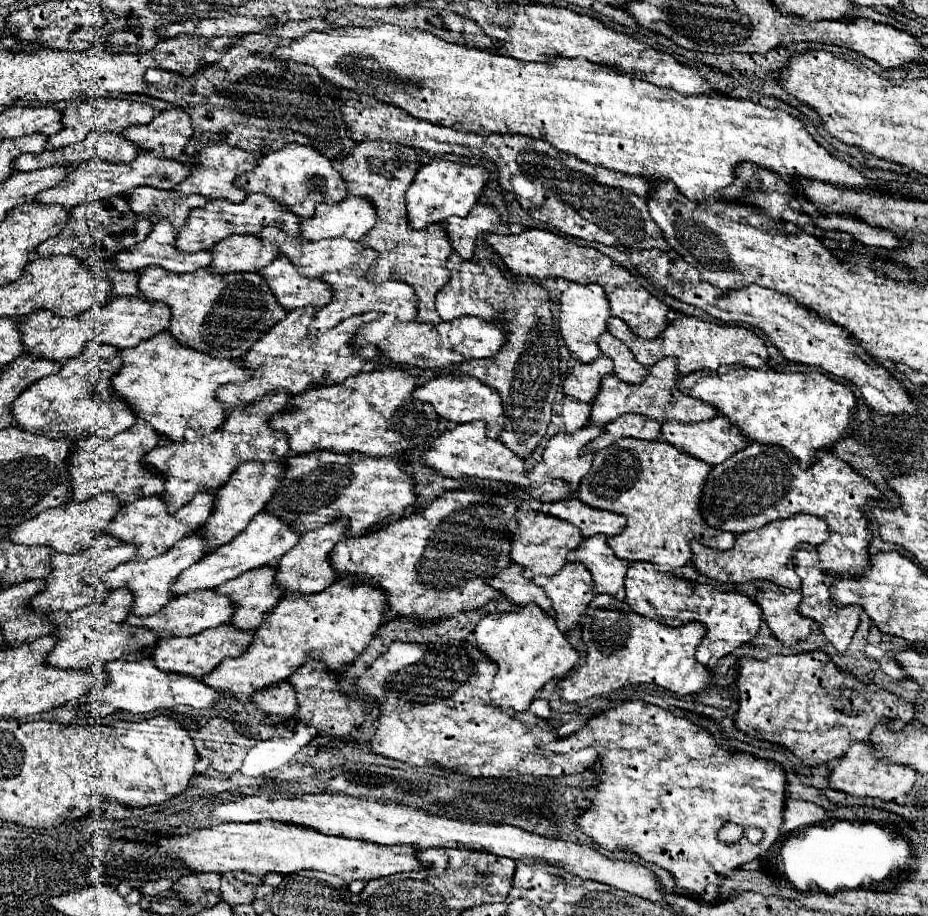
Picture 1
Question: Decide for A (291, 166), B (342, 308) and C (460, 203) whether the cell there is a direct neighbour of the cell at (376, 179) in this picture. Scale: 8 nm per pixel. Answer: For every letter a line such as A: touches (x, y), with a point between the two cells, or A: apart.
A: touches (344, 180)
B: touches (405, 283)
C: touches (406, 211)

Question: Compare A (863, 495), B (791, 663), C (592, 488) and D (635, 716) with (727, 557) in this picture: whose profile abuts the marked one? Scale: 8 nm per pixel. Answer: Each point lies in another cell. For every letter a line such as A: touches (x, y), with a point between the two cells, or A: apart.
A: touches (789, 518)
B: apart
C: touches (708, 547)
D: apart

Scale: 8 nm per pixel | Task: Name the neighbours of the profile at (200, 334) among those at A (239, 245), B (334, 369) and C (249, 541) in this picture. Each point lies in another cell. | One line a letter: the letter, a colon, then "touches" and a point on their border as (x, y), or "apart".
A: touches (229, 272)
B: touches (263, 334)
C: apart

